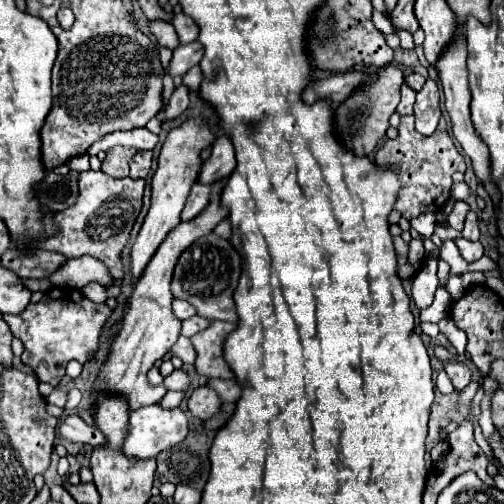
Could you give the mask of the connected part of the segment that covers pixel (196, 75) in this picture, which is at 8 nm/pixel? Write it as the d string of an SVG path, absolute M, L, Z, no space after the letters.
M194 66L186 76L184 76L184 84L190 88L190 90L198 90L200 86L200 80L202 80L202 74L200 74L200 66Z

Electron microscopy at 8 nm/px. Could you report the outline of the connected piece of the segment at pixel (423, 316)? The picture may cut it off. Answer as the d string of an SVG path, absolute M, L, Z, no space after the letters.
M438 288L436 290L436 296L434 296L434 302L420 310L420 320L422 322L440 322L442 318L448 316L448 304L450 304L450 294L446 288Z

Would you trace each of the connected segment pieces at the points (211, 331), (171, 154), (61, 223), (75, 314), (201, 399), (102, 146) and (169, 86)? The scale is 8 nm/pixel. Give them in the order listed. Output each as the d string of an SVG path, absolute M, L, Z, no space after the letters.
M210 320L208 328L190 338L196 350L196 374L202 374L206 378L234 378L234 374L228 370L228 364L222 358L222 342L226 334L234 328L236 326L230 322Z
M192 118L186 120L182 126L174 128L168 132L160 156L158 156L158 168L152 176L152 202L150 202L150 210L144 218L144 224L138 232L138 238L130 250L130 272L132 272L132 286L138 282L138 278L142 276L144 268L148 266L148 262L152 260L154 252L158 250L158 246L162 244L162 240L166 238L166 234L176 228L180 224L180 212L184 208L186 196L190 192L190 186L196 182L196 176L200 172L200 150L210 146L214 142L214 136L210 134L208 126L200 120L200 118Z
M94 170L80 172L76 202L70 208L52 214L58 232L54 232L54 236L48 236L44 240L34 238L34 248L52 250L66 258L78 258L84 254L94 256L106 264L106 268L114 278L122 280L124 272L120 264L120 252L126 246L128 234L142 208L142 190L144 190L144 180L112 178L104 172L94 172Z
M52 288L38 304L28 304L28 308L18 316L4 314L4 320L10 326L12 334L24 342L26 350L22 354L22 362L34 370L40 382L56 386L62 380L64 368L70 360L84 364L92 358L98 348L100 330L110 312L112 310L106 304L88 300L84 294L80 294L80 290Z
M198 386L188 396L188 410L194 418L200 418L200 420L212 418L218 412L220 404L222 402L220 402L218 394L208 386Z
M146 126L134 128L134 130L118 130L112 134L106 134L102 140L94 142L88 154L98 154L100 150L108 150L114 146L132 146L138 150L152 150L158 143L158 136L152 134Z
M164 75L164 77L163 77L163 93L162 93L163 107L160 110L160 113L156 117L162 117L161 113L164 111L165 107L167 106L170 96L172 95L174 89L175 89L175 85L174 85L173 79L170 78L170 76L168 76L168 75Z

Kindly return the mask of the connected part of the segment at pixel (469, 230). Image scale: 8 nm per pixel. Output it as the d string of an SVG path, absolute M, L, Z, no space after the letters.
M470 212L466 216L466 222L464 222L464 230L462 230L462 238L466 240L478 240L480 236L480 230L478 230L478 216L474 212Z

